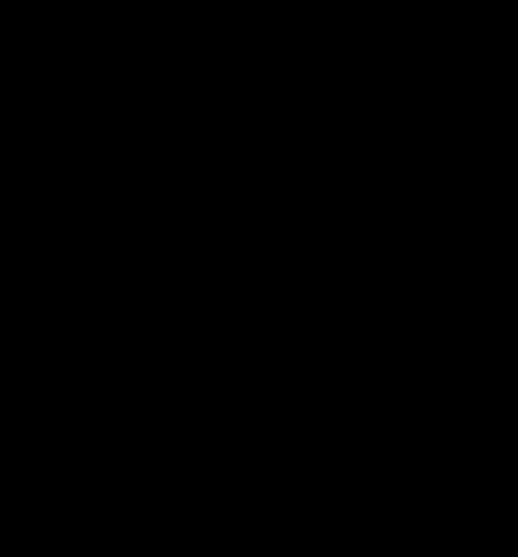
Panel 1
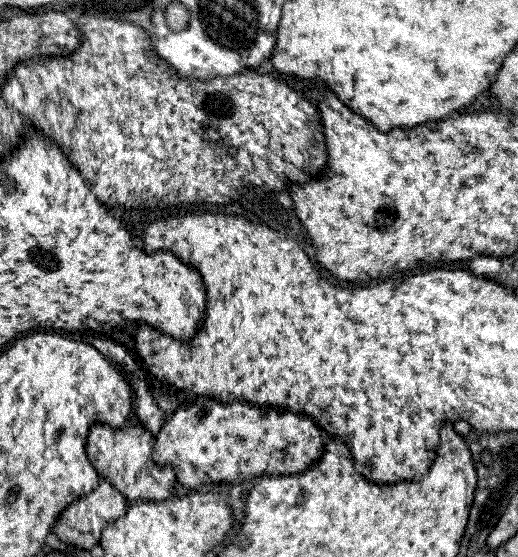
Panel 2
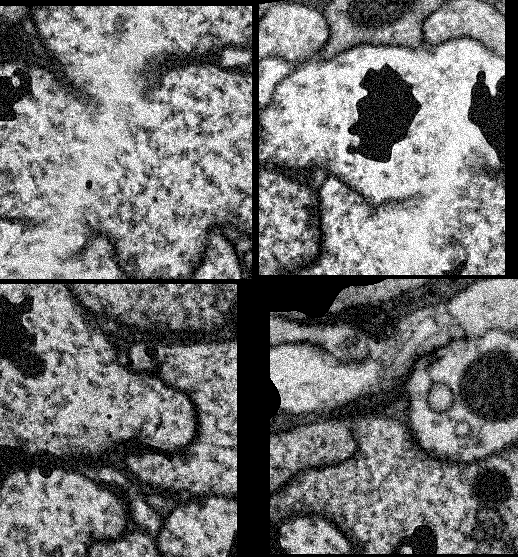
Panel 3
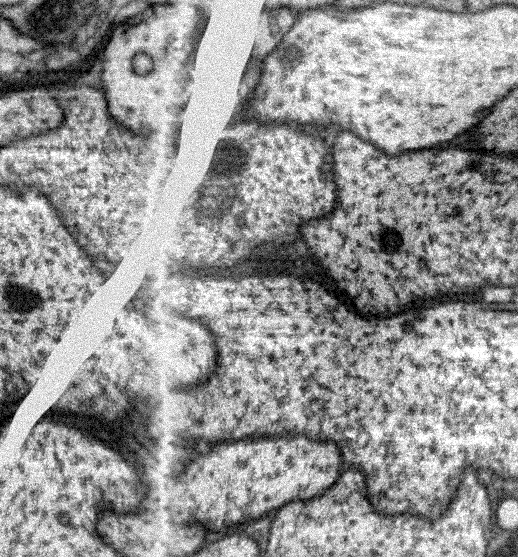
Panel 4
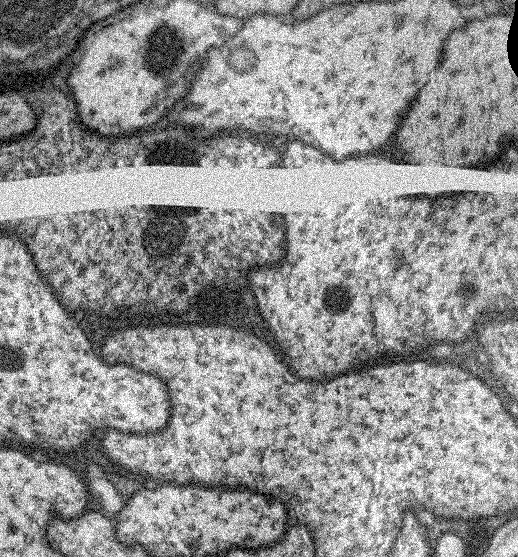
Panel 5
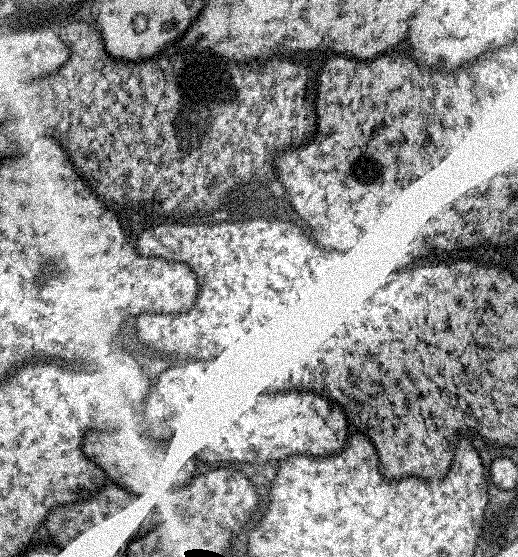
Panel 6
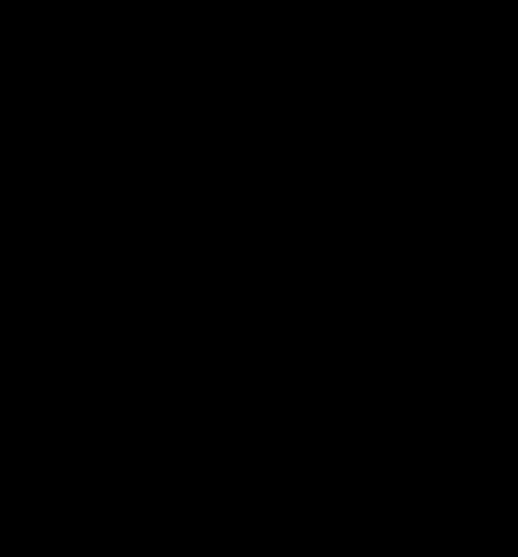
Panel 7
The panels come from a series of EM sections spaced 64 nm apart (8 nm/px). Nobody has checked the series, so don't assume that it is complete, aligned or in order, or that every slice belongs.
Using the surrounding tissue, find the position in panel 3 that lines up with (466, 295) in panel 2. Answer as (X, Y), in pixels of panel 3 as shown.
(222, 89)

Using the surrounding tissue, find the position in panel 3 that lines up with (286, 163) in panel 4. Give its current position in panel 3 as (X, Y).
(275, 212)

